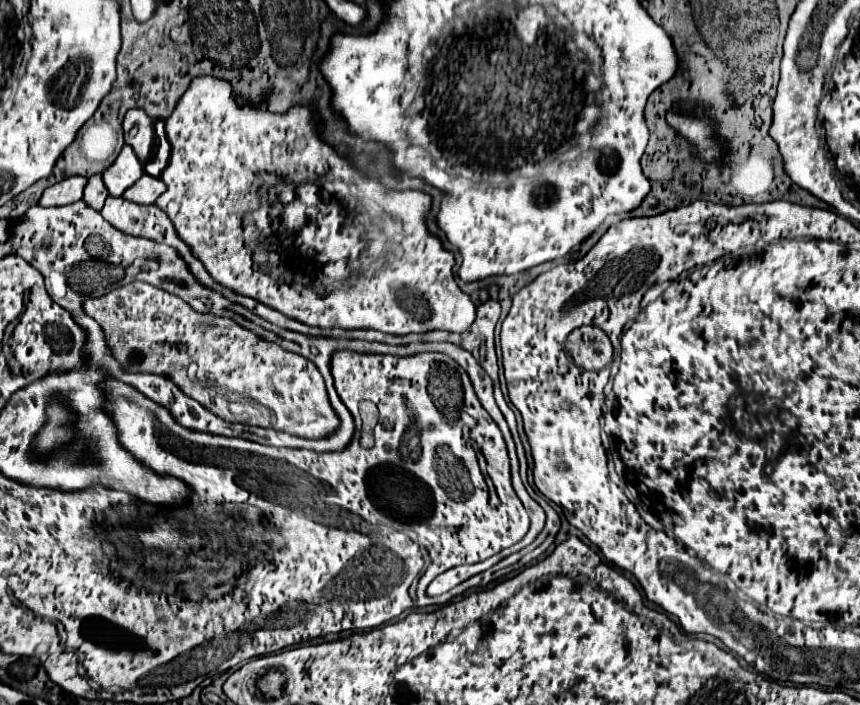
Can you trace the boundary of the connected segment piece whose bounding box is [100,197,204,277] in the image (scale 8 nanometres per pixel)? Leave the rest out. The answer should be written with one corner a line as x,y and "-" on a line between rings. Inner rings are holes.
108,197
106,205
100,213
108,223
112,223
122,233
142,235
146,239
164,241
164,243
172,245
174,249
178,249
178,253
184,257
184,261
188,263
188,267
194,271
196,277
200,277
200,273
204,271
204,265
200,261
196,263
190,259
192,247
188,247
176,235
172,221
156,205
136,205
136,203
122,199
122,197

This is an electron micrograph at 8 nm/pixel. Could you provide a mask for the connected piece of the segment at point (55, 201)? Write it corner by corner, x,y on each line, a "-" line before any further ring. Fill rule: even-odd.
68,177
52,187
48,187
40,199
42,207
52,207
52,205
70,205
82,199
82,191
86,187
84,177

